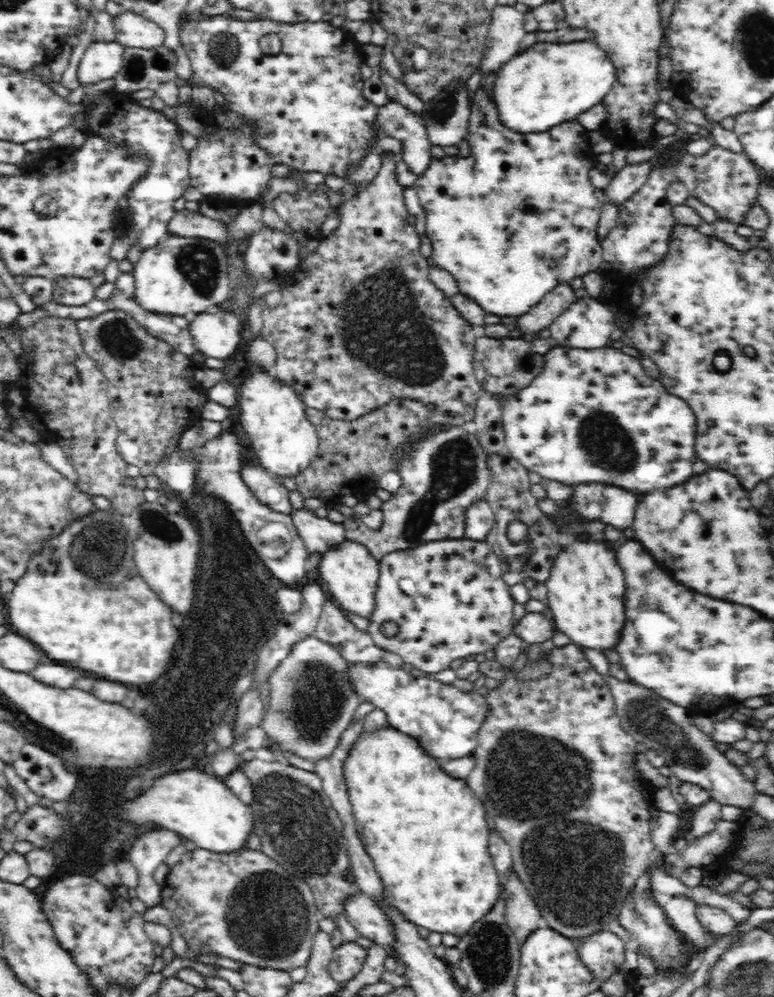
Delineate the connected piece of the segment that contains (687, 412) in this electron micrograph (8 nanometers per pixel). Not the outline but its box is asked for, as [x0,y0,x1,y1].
[503,343,698,492]

